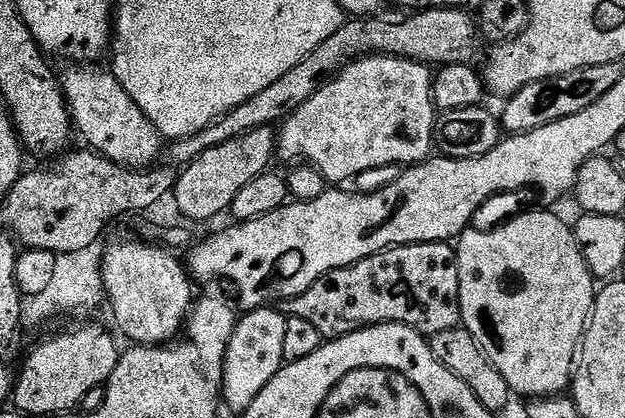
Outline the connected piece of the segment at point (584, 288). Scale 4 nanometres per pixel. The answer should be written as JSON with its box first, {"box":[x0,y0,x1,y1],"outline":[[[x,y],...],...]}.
{"box":[456,209,596,401],"outline":[[[544,209],[544,211],[526,211],[523,215],[508,220],[503,227],[498,227],[495,231],[474,230],[463,231],[456,240],[458,276],[460,277],[460,309],[462,310],[461,326],[465,327],[468,333],[472,333],[472,337],[476,337],[480,349],[488,357],[488,361],[492,361],[492,365],[498,370],[500,377],[504,377],[504,381],[508,381],[511,392],[515,396],[527,395],[525,398],[530,401],[561,396],[565,392],[562,390],[565,387],[567,390],[571,386],[576,366],[576,348],[581,344],[582,337],[586,333],[586,324],[590,321],[596,294],[596,280],[590,274],[588,265],[580,253],[572,228],[554,217],[550,209]]]}

